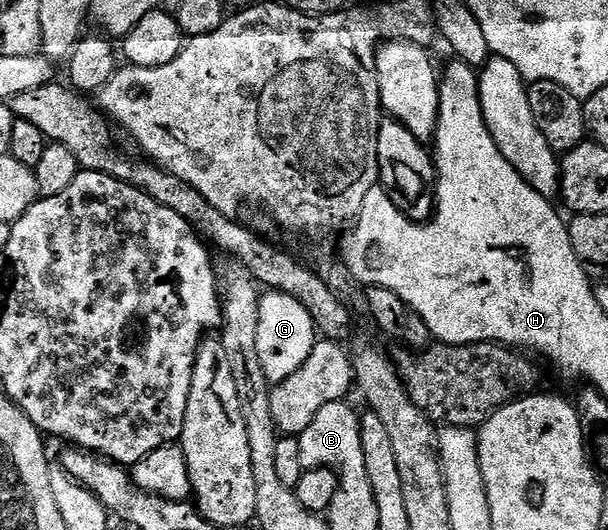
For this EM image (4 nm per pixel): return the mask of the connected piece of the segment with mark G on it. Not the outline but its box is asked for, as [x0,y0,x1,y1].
[258,291,318,386]

